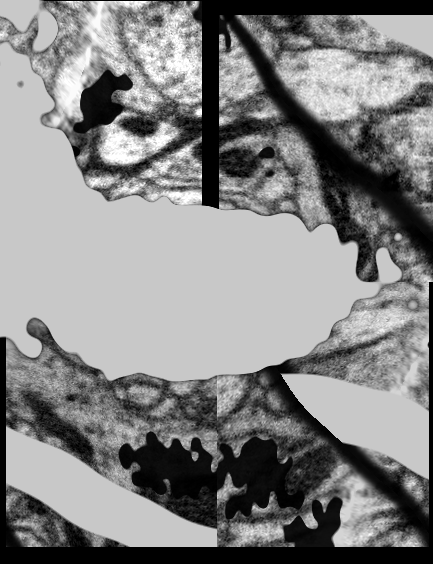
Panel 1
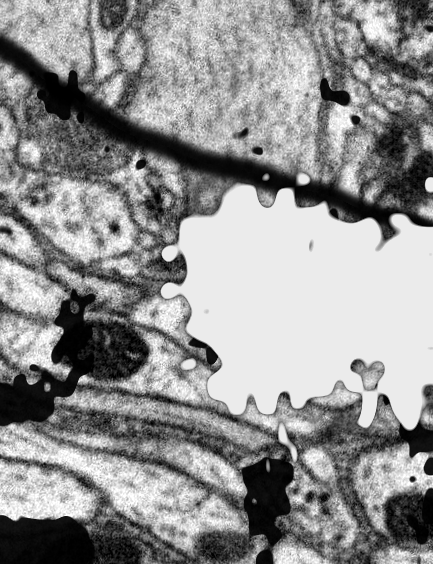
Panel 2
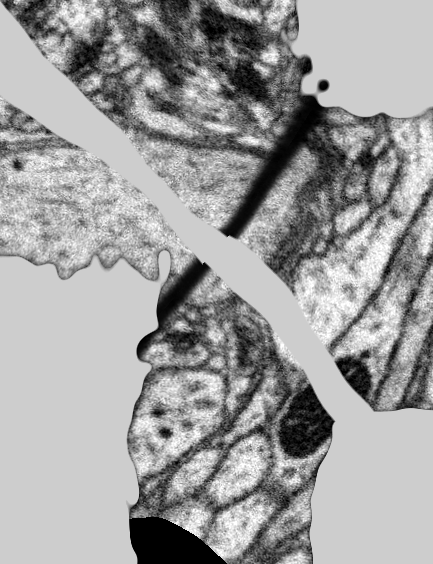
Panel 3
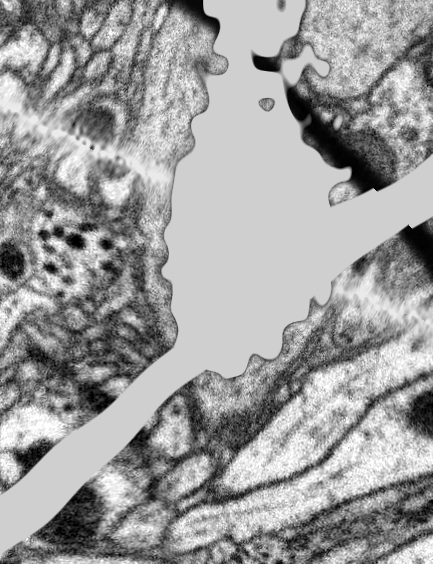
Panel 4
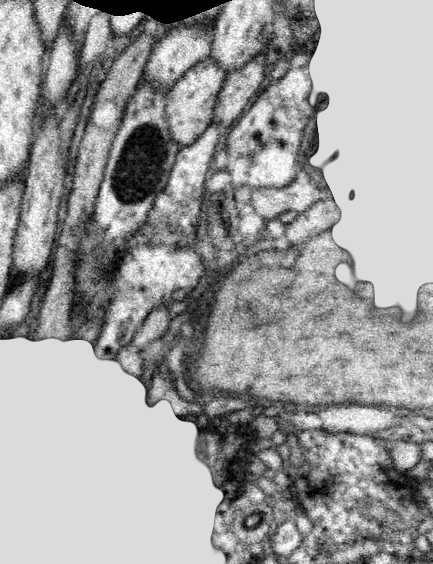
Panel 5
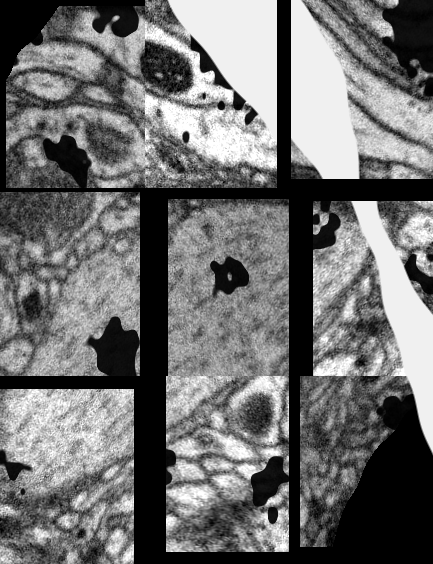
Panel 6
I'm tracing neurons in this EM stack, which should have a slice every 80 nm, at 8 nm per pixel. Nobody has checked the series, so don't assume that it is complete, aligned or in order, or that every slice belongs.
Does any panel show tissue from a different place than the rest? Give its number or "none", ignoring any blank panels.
1

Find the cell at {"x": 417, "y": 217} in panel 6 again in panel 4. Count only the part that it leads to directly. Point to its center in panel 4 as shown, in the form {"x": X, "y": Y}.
{"x": 175, "y": 438}

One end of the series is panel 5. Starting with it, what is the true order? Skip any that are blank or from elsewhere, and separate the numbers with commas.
5, 3, 2, 6, 4

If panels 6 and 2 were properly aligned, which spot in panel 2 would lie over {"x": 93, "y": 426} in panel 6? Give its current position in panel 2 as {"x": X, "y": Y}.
{"x": 259, "y": 54}

